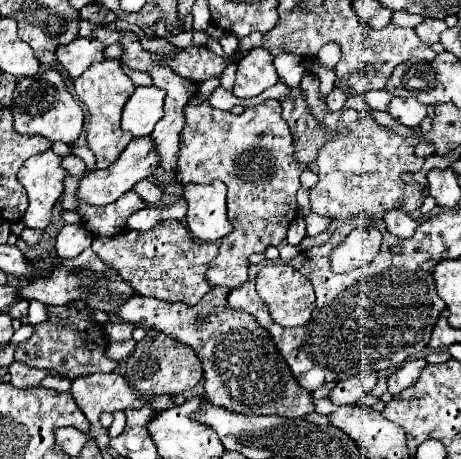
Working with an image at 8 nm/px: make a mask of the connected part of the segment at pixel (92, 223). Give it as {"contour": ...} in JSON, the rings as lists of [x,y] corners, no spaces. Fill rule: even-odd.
{"contour":[[[75,176],[65,178],[65,188],[67,190],[65,190],[63,208],[79,212],[85,218],[85,228],[93,236],[115,236],[117,232],[121,232],[125,228],[125,220],[135,210],[143,208],[143,200],[133,190],[121,196],[115,204],[109,204],[109,206],[103,206],[103,208],[95,208],[95,206],[89,206],[89,204],[79,204],[79,200],[75,200],[77,184],[79,184],[79,178],[75,178]]]}

